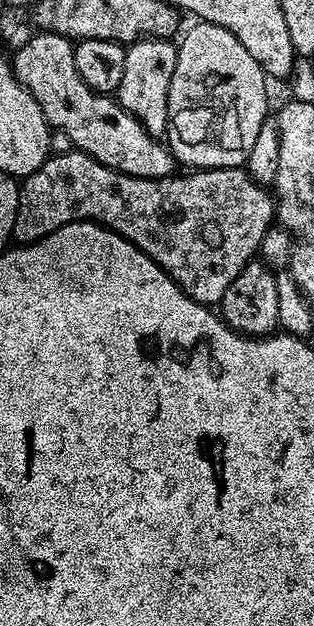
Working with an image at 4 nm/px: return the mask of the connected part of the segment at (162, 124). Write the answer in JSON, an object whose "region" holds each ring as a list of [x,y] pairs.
{"region":[[[146,37],[128,44],[123,61],[123,81],[119,81],[115,98],[125,111],[129,111],[152,135],[164,136],[169,129],[169,90],[175,73],[177,43],[169,39]]]}

